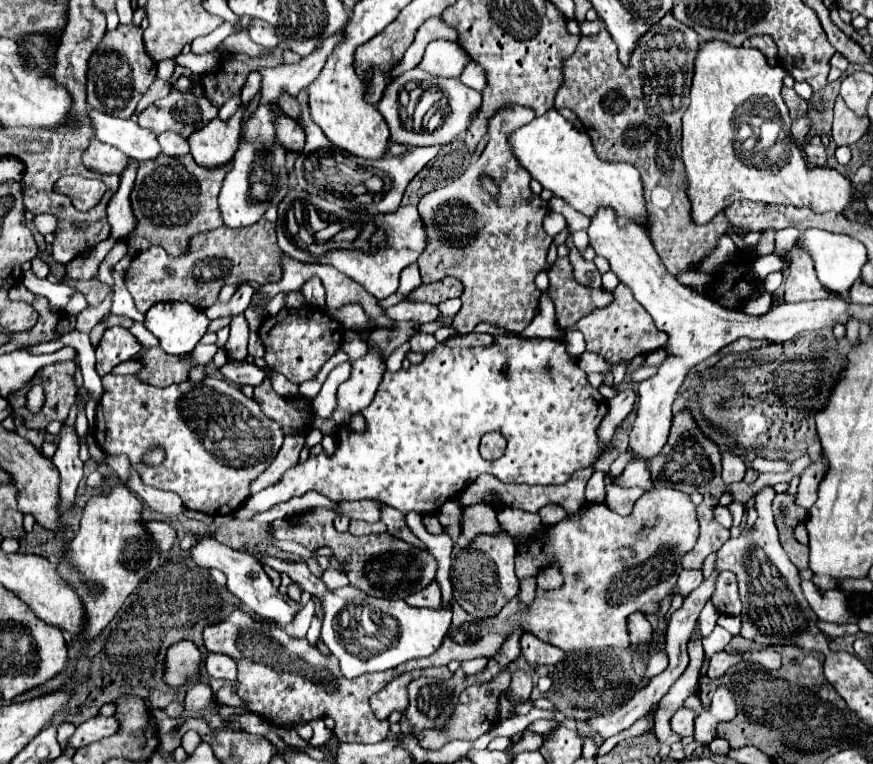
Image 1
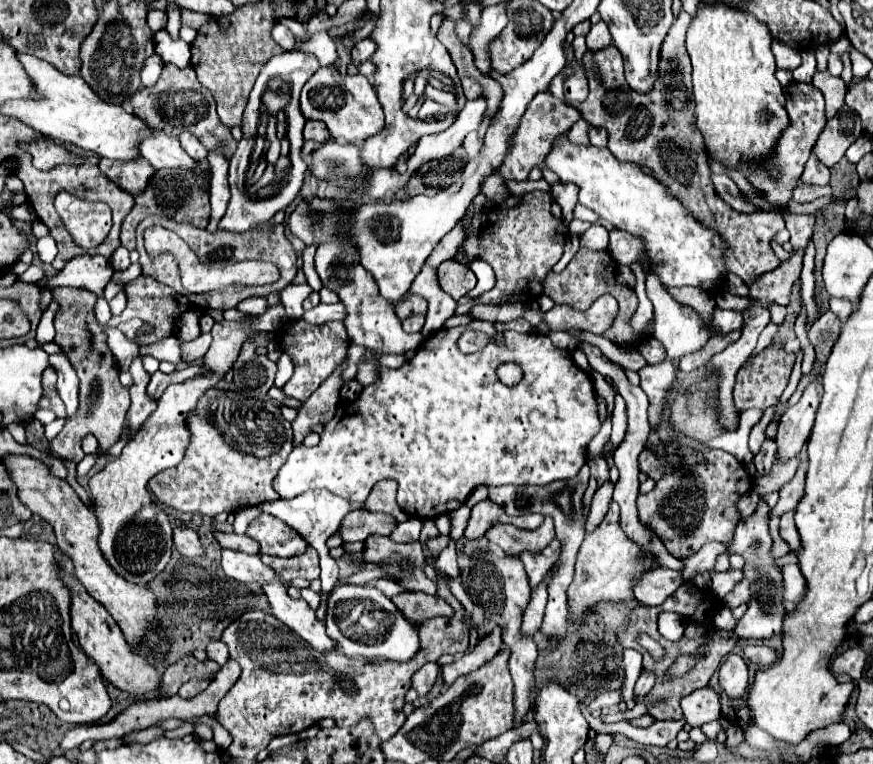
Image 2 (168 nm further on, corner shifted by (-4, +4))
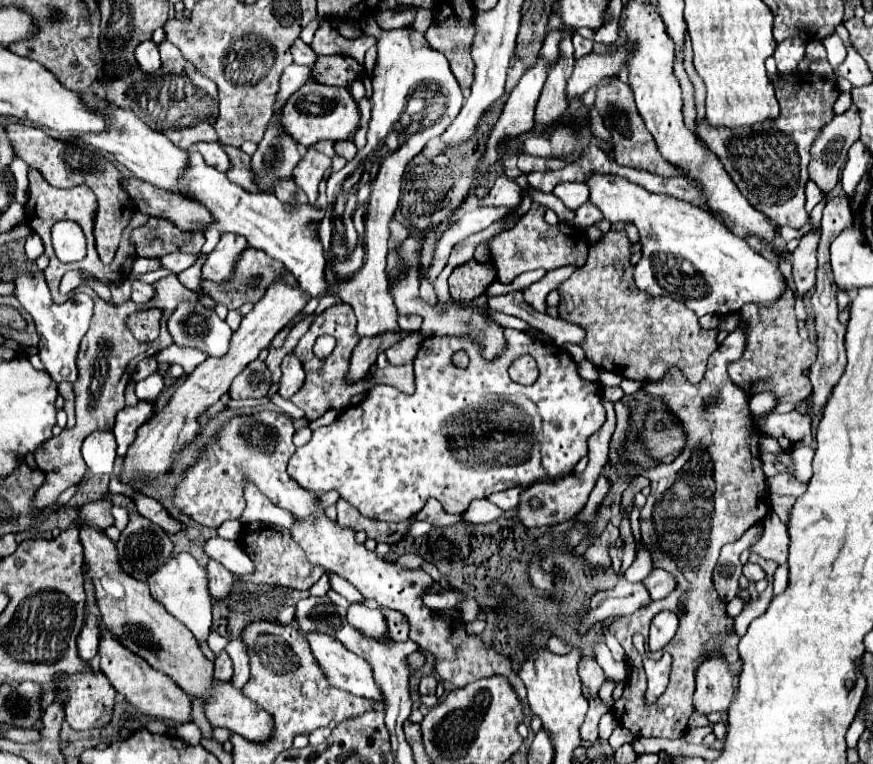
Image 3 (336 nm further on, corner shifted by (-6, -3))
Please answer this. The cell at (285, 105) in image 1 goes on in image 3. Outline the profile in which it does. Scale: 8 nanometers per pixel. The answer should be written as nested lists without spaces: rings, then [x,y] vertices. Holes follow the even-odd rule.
[[[351,140],[349,142],[335,142],[335,154],[345,156],[347,160],[351,160],[357,154],[357,148],[355,148],[355,144]]]

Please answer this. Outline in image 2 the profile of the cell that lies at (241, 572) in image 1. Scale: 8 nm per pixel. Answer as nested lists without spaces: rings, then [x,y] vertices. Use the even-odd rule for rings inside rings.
[[[279,581],[265,583],[263,593],[271,603],[273,615],[293,629],[301,639],[305,639],[319,653],[329,653],[337,649],[337,643],[327,635],[325,623],[315,617],[315,611],[303,599],[291,599],[287,595],[287,587]]]

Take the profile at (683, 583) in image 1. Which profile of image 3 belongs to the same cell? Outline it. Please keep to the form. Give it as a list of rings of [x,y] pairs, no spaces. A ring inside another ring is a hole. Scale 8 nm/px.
[[[610,548],[609,555],[612,560],[612,568],[619,578],[617,586],[607,592],[599,592],[593,596],[589,604],[589,616],[579,624],[579,634],[585,634],[591,624],[603,622],[605,618],[611,616],[629,616],[637,612],[639,608],[649,606],[653,600],[649,596],[649,590],[641,582],[629,582],[623,572],[621,572],[620,551],[616,548]]]

